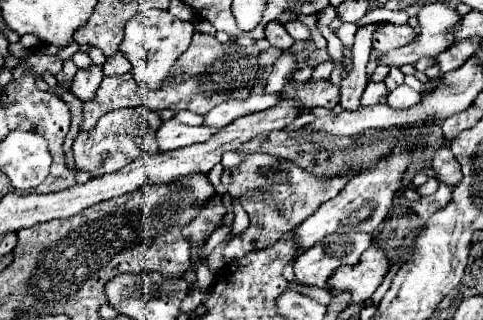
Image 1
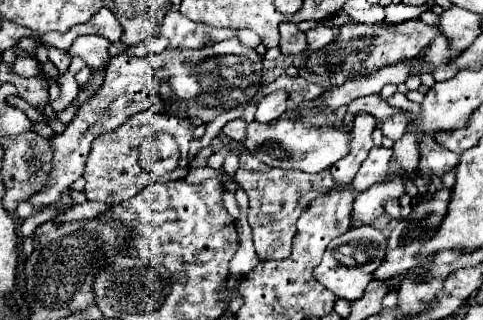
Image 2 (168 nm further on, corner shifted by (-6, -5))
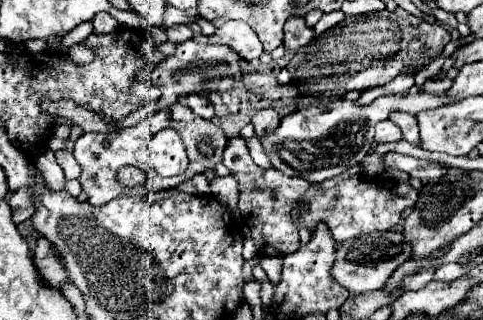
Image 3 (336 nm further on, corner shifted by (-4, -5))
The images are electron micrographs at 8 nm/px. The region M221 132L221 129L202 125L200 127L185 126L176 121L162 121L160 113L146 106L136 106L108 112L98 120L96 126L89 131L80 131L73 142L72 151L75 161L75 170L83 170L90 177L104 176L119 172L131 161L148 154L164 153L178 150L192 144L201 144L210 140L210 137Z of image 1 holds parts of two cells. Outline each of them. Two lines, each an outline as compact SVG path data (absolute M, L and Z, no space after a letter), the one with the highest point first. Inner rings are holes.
M136 106L108 112L89 131L80 131L73 142L75 170L83 170L90 177L119 172L131 161L148 154L161 154L155 132L162 125L160 113L146 106Z
M173 118L162 121L162 125L159 125L157 132L155 132L155 141L159 151L164 153L178 150L178 148L185 148L192 144L201 144L210 140L210 137L218 132L221 132L221 129L206 125L200 127L185 126Z

